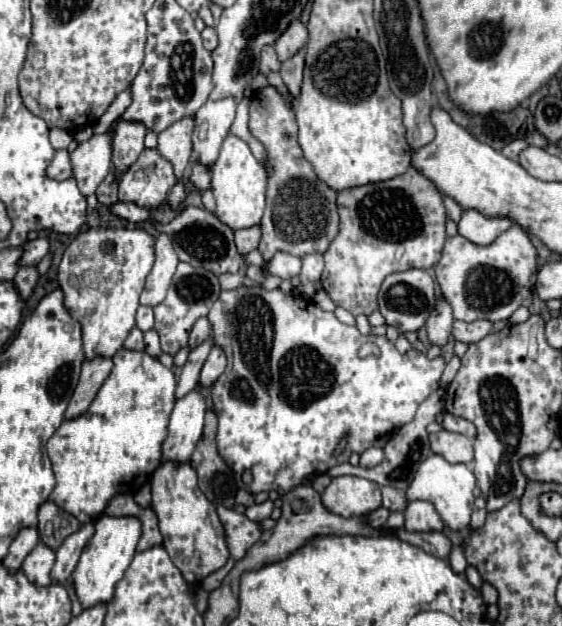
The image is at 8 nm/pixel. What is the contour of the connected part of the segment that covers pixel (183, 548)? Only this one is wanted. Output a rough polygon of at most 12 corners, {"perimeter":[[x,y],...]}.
{"perimeter":[[189,463],[151,479],[163,547],[189,585],[229,559]]}

